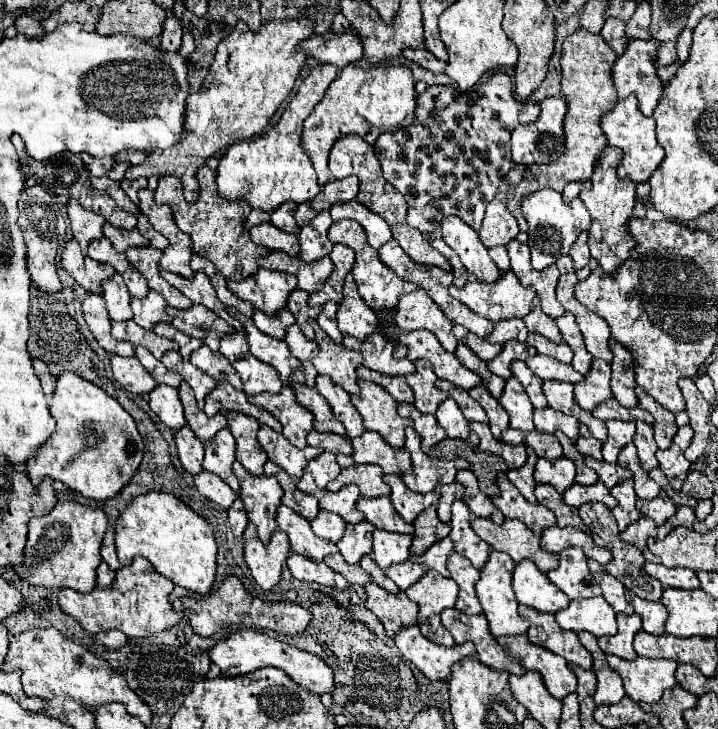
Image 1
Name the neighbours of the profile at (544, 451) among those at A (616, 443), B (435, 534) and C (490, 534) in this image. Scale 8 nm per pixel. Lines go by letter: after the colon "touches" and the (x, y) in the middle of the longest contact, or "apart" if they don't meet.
A: apart
B: apart
C: apart

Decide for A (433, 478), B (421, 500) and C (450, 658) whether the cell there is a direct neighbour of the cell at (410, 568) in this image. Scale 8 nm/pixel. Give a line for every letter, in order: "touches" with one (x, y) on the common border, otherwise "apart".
A: apart
B: apart
C: apart

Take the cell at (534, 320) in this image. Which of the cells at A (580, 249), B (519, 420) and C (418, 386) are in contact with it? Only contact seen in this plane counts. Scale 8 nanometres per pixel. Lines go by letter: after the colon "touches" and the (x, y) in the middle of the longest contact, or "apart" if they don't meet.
A: apart
B: apart
C: apart

